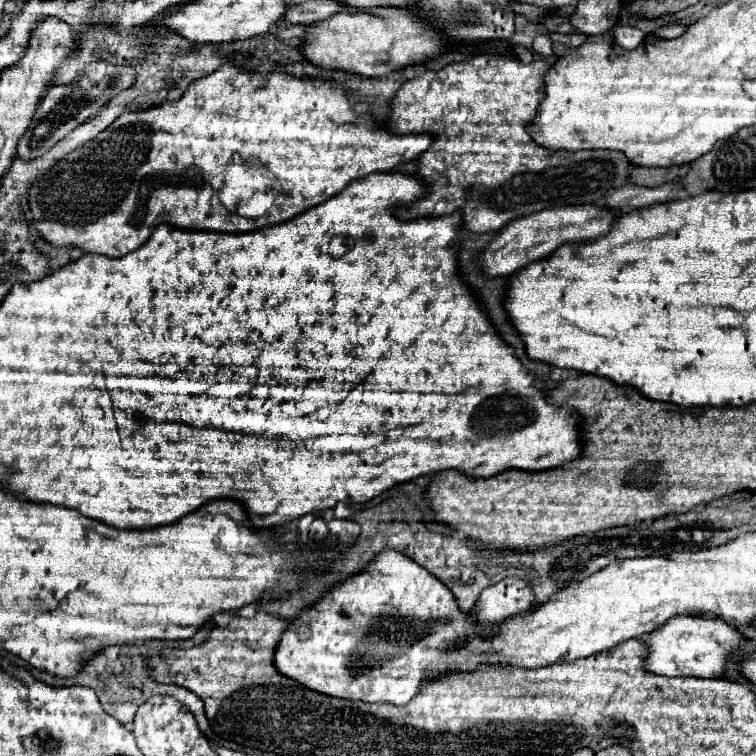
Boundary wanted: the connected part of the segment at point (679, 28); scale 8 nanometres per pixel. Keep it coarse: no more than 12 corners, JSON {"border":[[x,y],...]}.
{"border":[[666,25],[656,31],[656,35],[666,35],[668,39],[680,37],[688,25]]}

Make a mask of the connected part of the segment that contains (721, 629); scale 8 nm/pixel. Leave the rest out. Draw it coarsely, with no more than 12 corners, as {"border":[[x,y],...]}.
{"border":[[678,617],[652,631],[648,671],[724,677],[746,639],[716,619]]}

